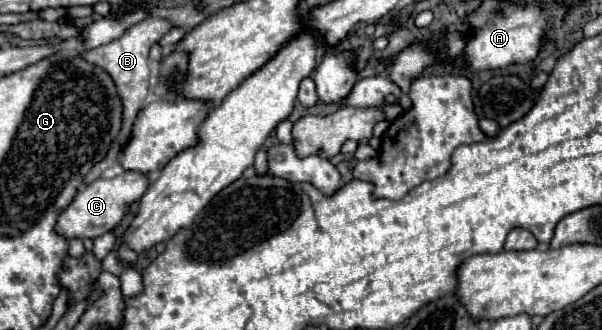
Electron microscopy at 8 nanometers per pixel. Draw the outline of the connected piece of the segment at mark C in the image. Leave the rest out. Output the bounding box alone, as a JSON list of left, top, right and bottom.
[56,172,148,238]

